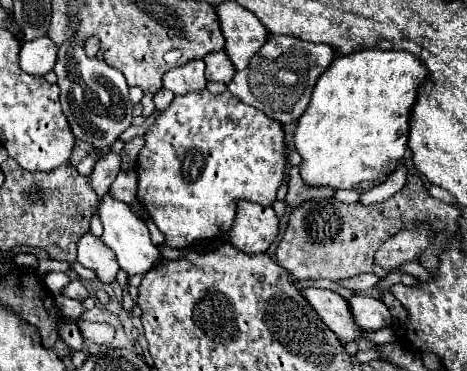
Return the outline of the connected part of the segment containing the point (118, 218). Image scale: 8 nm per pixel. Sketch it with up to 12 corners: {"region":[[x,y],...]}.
{"region":[[101,200],[101,240],[129,276],[163,260],[125,202]]}

